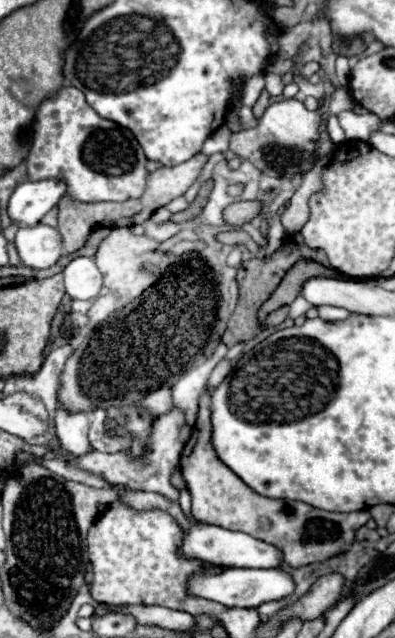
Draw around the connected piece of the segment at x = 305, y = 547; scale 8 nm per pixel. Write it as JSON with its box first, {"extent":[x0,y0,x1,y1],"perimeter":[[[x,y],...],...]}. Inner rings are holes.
{"extent":[180,389,370,567],"perimeter":[[[206,389],[200,397],[200,411],[192,431],[192,437],[184,445],[180,457],[180,471],[192,495],[192,507],[206,507],[204,513],[196,513],[194,517],[204,519],[210,525],[220,525],[230,531],[244,531],[252,537],[258,537],[266,543],[278,545],[284,553],[284,561],[290,567],[302,567],[308,563],[326,561],[334,555],[340,555],[350,549],[354,541],[356,529],[366,525],[370,513],[366,509],[352,513],[330,513],[322,509],[314,509],[302,501],[280,501],[262,497],[252,491],[230,467],[226,467],[214,445],[212,445],[212,423],[210,423],[210,397],[214,389]]]}

